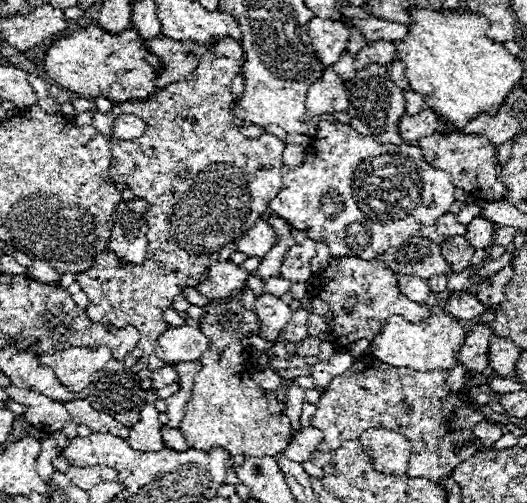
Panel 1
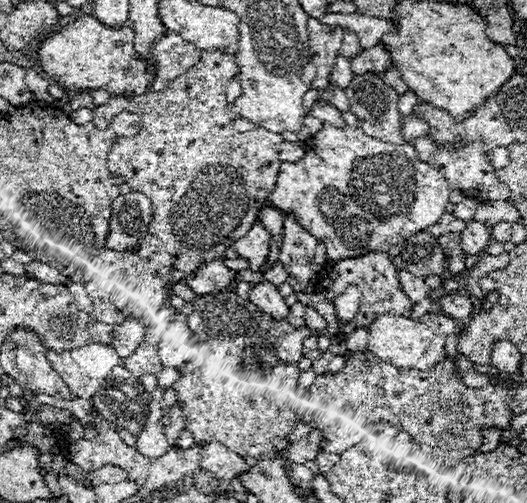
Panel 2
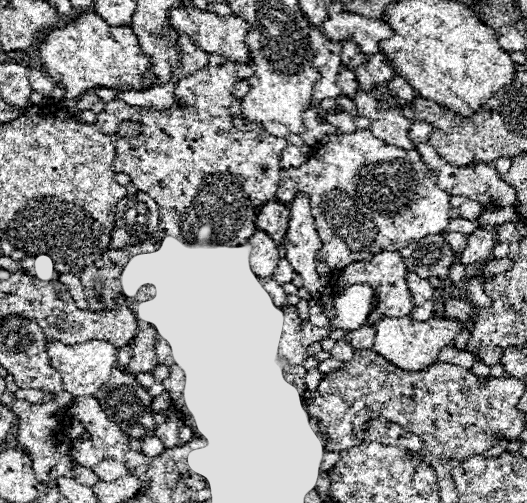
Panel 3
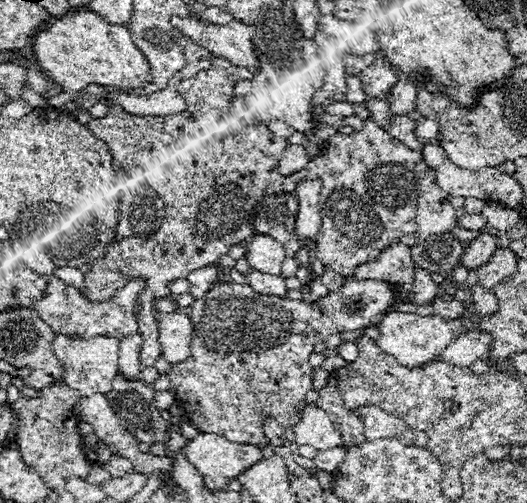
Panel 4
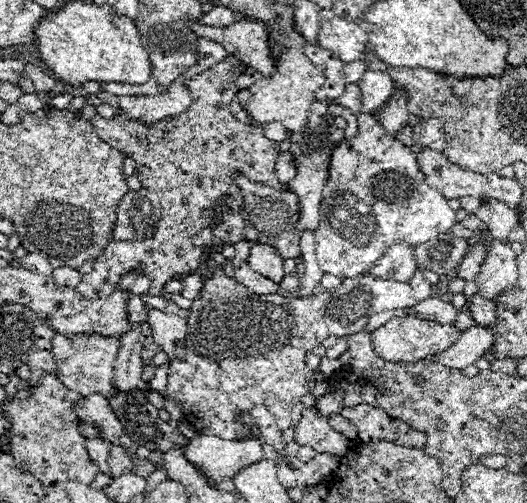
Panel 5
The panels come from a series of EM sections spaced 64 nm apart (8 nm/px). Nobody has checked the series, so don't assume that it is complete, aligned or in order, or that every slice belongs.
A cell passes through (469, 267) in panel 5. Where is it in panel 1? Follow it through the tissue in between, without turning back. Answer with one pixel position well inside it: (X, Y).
(480, 233)

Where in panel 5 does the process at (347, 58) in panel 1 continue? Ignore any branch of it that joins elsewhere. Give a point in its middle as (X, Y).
(352, 99)

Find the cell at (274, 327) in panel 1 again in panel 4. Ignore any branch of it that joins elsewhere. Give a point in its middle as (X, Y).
(265, 284)

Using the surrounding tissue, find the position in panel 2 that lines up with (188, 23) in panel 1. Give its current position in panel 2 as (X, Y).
(184, 21)

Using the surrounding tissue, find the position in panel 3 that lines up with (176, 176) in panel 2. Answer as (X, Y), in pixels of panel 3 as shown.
(180, 178)

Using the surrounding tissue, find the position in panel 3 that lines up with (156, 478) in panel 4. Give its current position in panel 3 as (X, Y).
(152, 480)

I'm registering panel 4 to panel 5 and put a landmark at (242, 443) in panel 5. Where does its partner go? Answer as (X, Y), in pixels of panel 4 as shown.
(246, 441)

